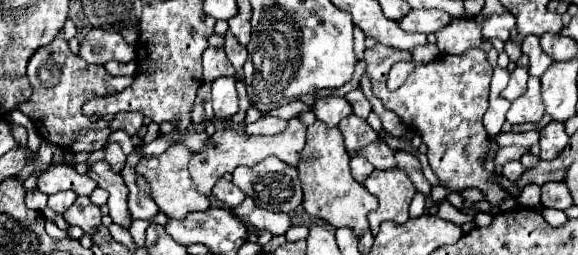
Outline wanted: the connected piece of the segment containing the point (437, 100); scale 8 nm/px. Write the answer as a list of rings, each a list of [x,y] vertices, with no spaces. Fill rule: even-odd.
[[[374,45],[372,49],[364,51],[366,73],[372,79],[372,89],[378,99],[382,99],[384,107],[394,111],[406,127],[418,131],[422,141],[428,147],[428,161],[436,177],[442,185],[450,187],[452,191],[460,191],[466,187],[480,189],[490,205],[498,205],[502,211],[514,209],[514,197],[504,195],[504,189],[488,181],[494,173],[488,175],[484,171],[484,157],[490,149],[488,133],[482,125],[482,115],[488,109],[488,93],[492,79],[492,65],[487,60],[487,54],[482,49],[470,49],[460,57],[442,55],[442,59],[416,65],[416,69],[408,75],[404,85],[396,91],[388,91],[386,77],[394,63],[398,61],[412,61],[410,53],[400,49],[392,49],[386,45]]]

